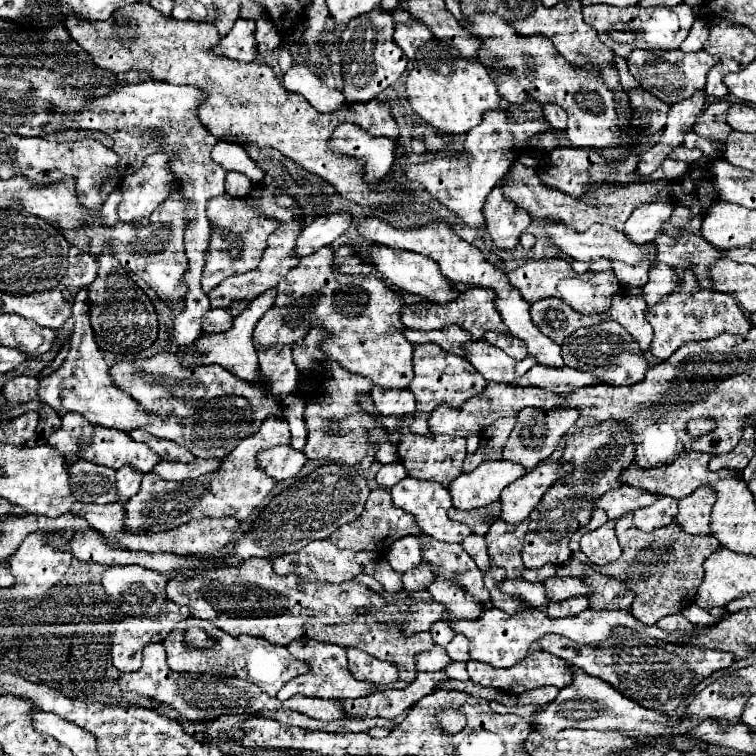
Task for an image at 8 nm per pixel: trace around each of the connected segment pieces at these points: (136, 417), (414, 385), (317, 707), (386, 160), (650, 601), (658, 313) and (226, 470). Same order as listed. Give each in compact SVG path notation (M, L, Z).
M83 287L79 289L79 293L75 295L75 303L73 303L73 319L75 319L75 331L69 339L69 353L67 359L61 363L61 367L57 367L51 375L39 377L39 401L53 407L57 413L79 413L85 419L99 423L103 427L111 427L111 429L119 429L119 431L133 431L133 429L141 429L149 435L161 437L161 439L169 439L175 441L183 447L187 447L195 457L205 459L205 423L195 423L193 419L179 419L179 417L157 417L157 415L149 415L145 413L145 409L141 407L141 403L137 403L129 393L119 391L109 375L109 367L101 357L101 349L95 343L93 337L93 329L91 329L91 321L89 321L89 289Z
M437 343L415 345L413 369L415 369L415 377L407 389L417 399L417 411L425 413L425 415L431 415L443 403L453 409L459 409L467 399L481 395L487 387L487 381L481 375L477 375L475 367L465 357L453 355L453 353L437 347Z
M295 695L293 699L287 699L287 701L279 701L275 707L283 707L283 709L293 709L293 711L299 711L307 717L313 717L313 719L319 719L319 721L335 721L335 719L343 719L345 713L343 713L343 707L341 703L333 703L333 701L325 701L325 699L309 699L309 697L303 697L303 695Z
M351 123L337 127L333 133L333 147L361 159L361 163L365 163L365 179L369 179L369 183L381 181L393 167L395 143L385 137L373 137Z
M633 513L625 515L625 519L615 521L617 539L623 549L621 557L613 563L598 566L589 563L588 557L579 547L579 537L586 531L585 527L573 533L571 537L571 551L581 562L591 566L597 573L615 577L623 583L627 583L629 589L635 591L635 601L631 605L633 617L641 619L643 623L657 623L665 615L673 615L683 611L683 607L689 607L693 603L697 589L703 581L703 561L719 549L719 543L711 535L689 535L681 529L681 525L671 523L667 527L655 529L651 533L645 533L633 525Z
M675 269L679 275L679 287L665 295L659 303L645 309L645 319L653 327L653 341L649 345L649 351L659 361L669 359L677 347L689 341L705 341L713 339L721 333L731 335L747 335L751 329L749 319L737 305L735 297L729 293L713 293L709 289L701 289L697 285L697 277L689 269Z
M267 419L259 433L239 443L225 459L217 473L207 473L197 479L187 481L165 481L157 475L143 475L141 489L125 503L123 525L129 533L139 531L169 531L179 525L185 525L193 517L235 517L239 521L247 519L251 511L273 491L275 479L269 479L257 467L257 451L269 449L275 445L287 445L291 433L285 419Z

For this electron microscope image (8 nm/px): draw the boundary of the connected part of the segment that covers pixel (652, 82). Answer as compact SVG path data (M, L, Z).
M637 49L627 57L627 65L631 75L639 81L645 91L653 93L655 97L661 97L667 105L673 105L677 101L689 99L695 91L703 91L707 83L709 69L717 63L715 55L709 55L707 51L697 53L683 53L683 51L645 51Z

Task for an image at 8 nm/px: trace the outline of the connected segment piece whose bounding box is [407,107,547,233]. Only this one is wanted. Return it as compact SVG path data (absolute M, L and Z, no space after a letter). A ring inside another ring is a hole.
M499 107L493 111L485 111L483 121L467 133L463 151L459 157L441 157L417 165L409 165L407 181L421 185L433 199L449 207L469 229L477 233L485 233L483 223L483 203L495 183L503 179L505 171L509 171L513 157L529 147L529 139L547 131L545 121L525 121L525 123L511 123L509 121L509 107Z

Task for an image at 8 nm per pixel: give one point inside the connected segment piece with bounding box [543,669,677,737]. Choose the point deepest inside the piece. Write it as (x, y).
(587, 702)

